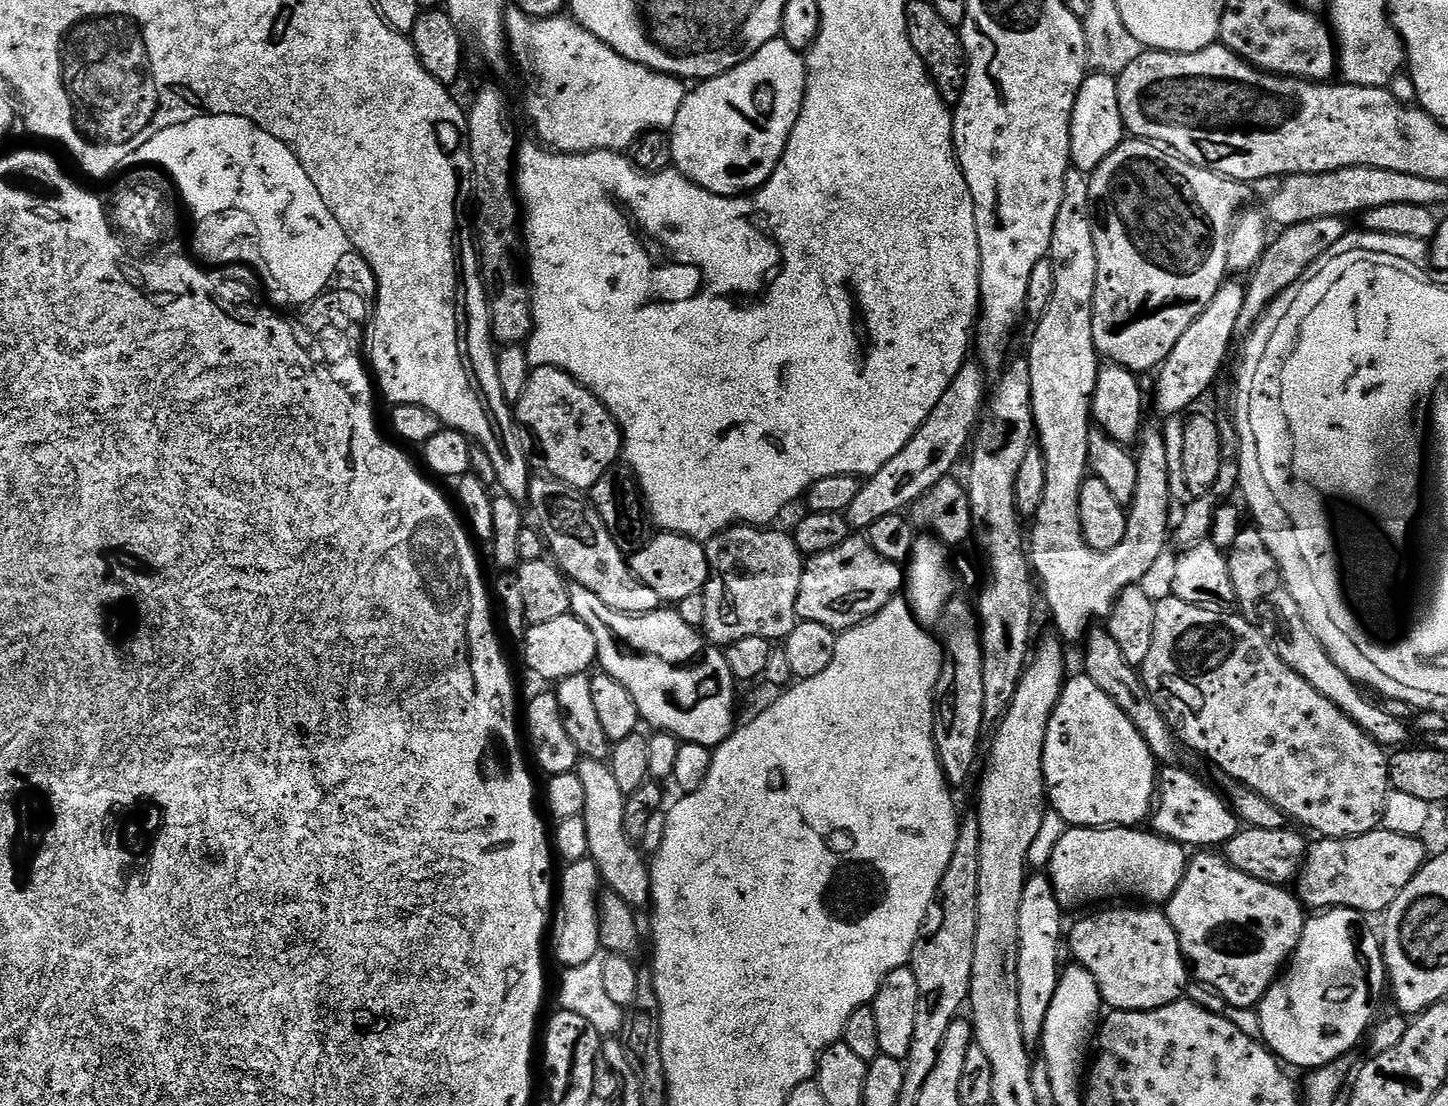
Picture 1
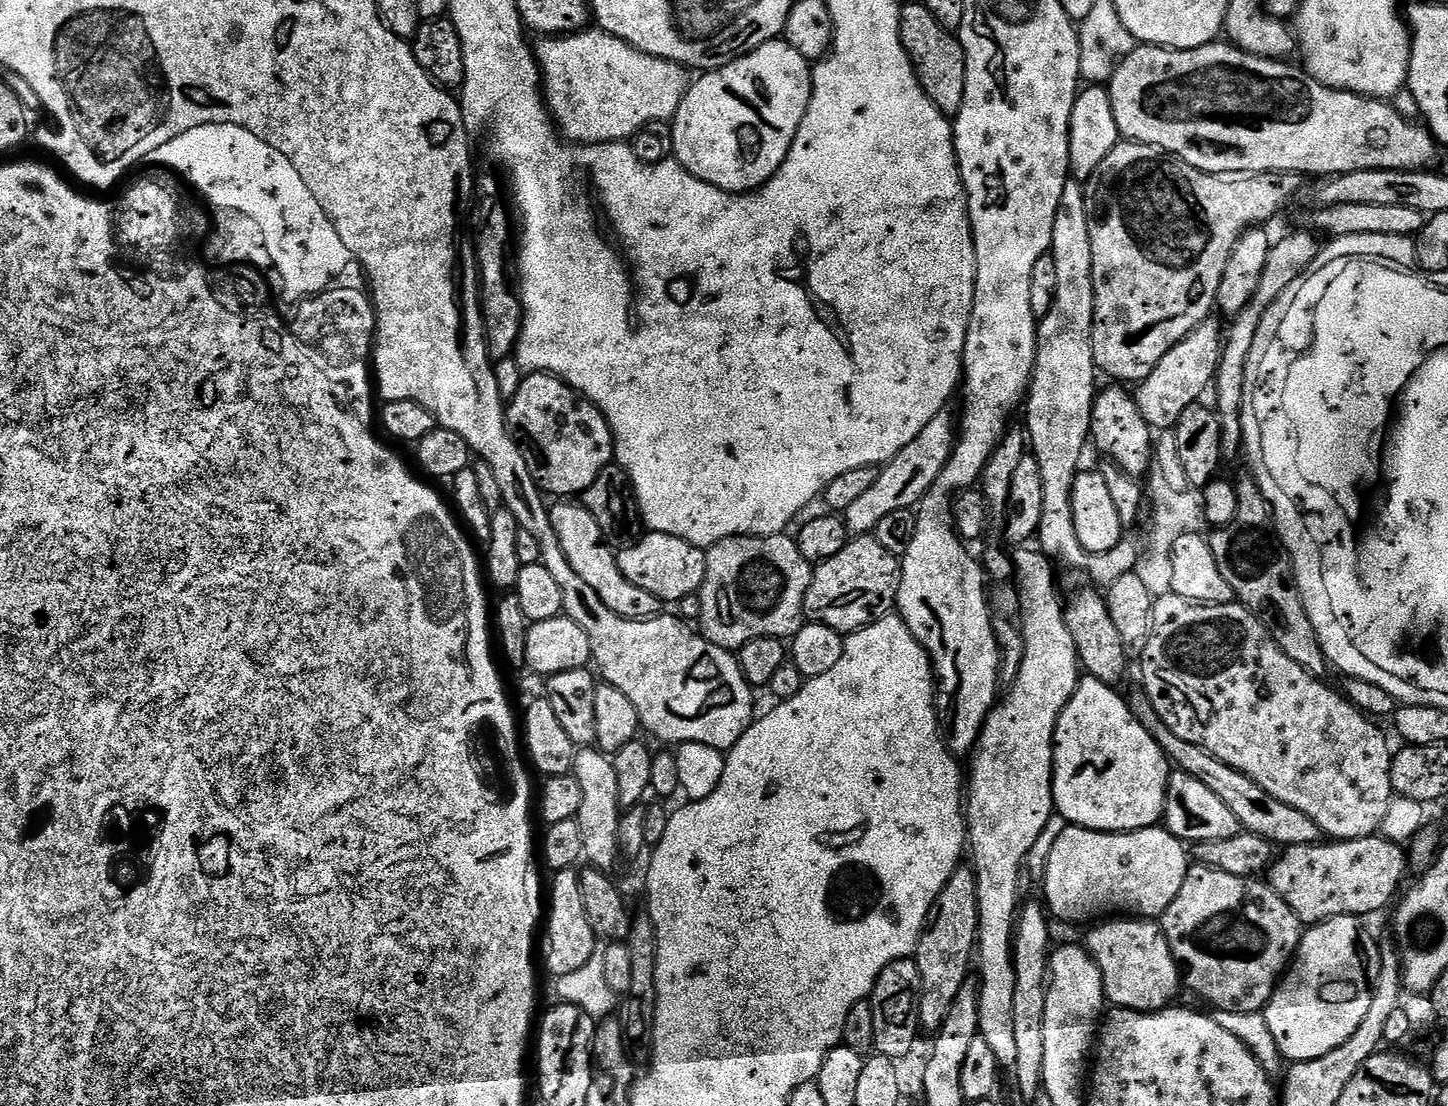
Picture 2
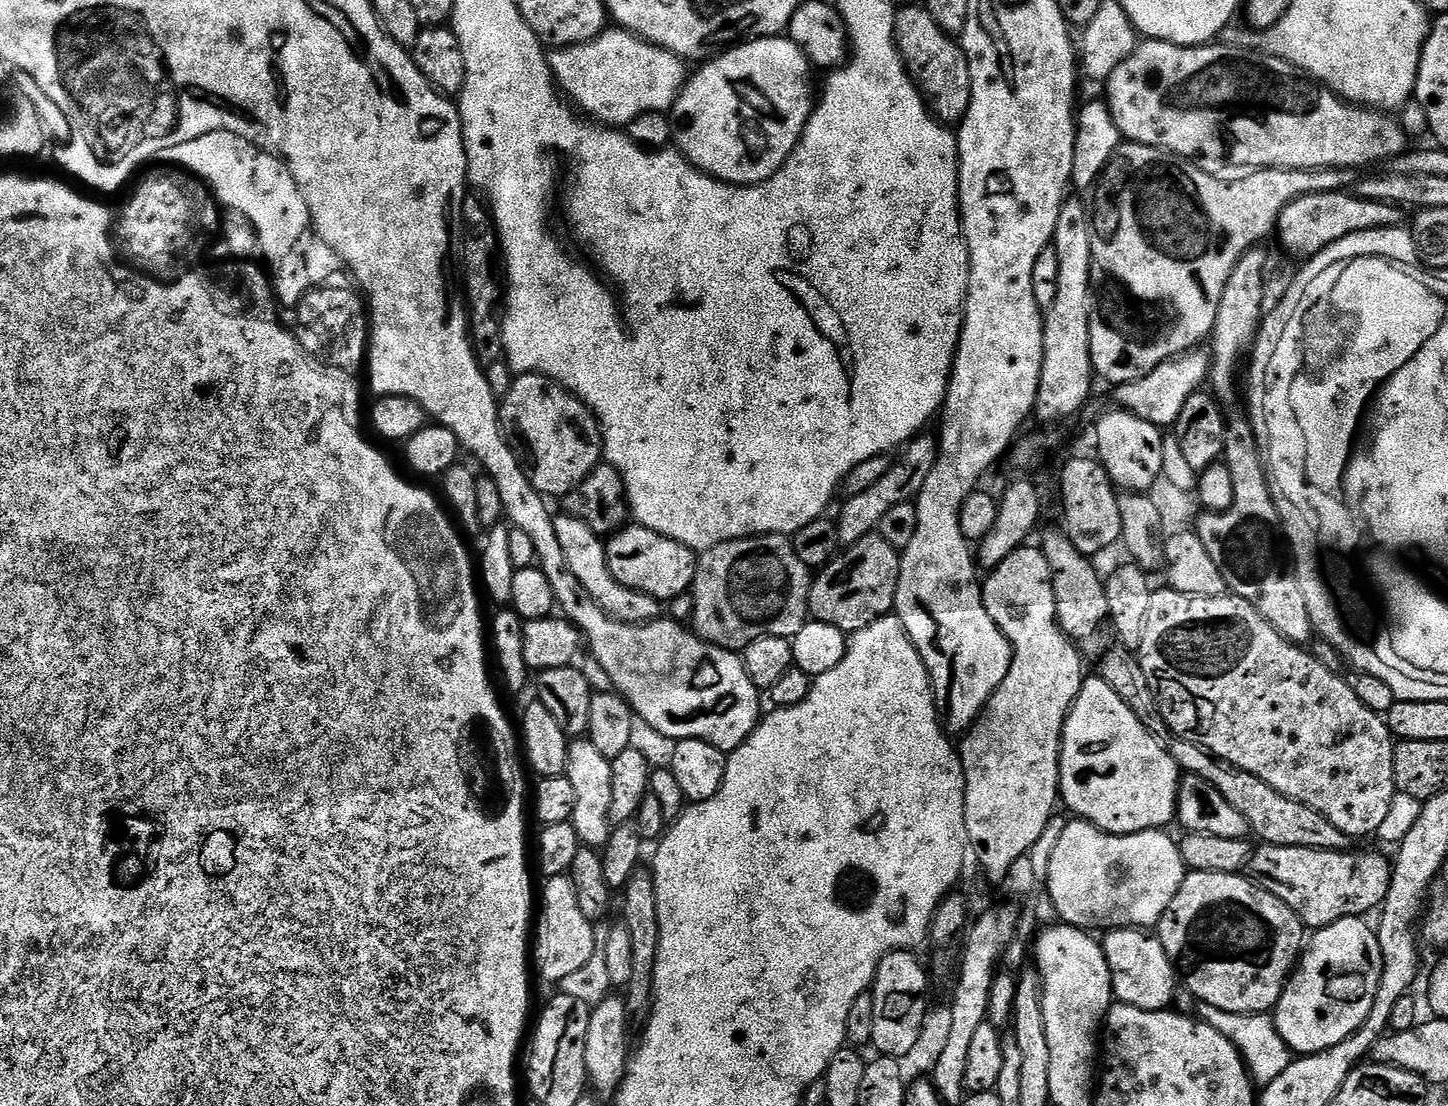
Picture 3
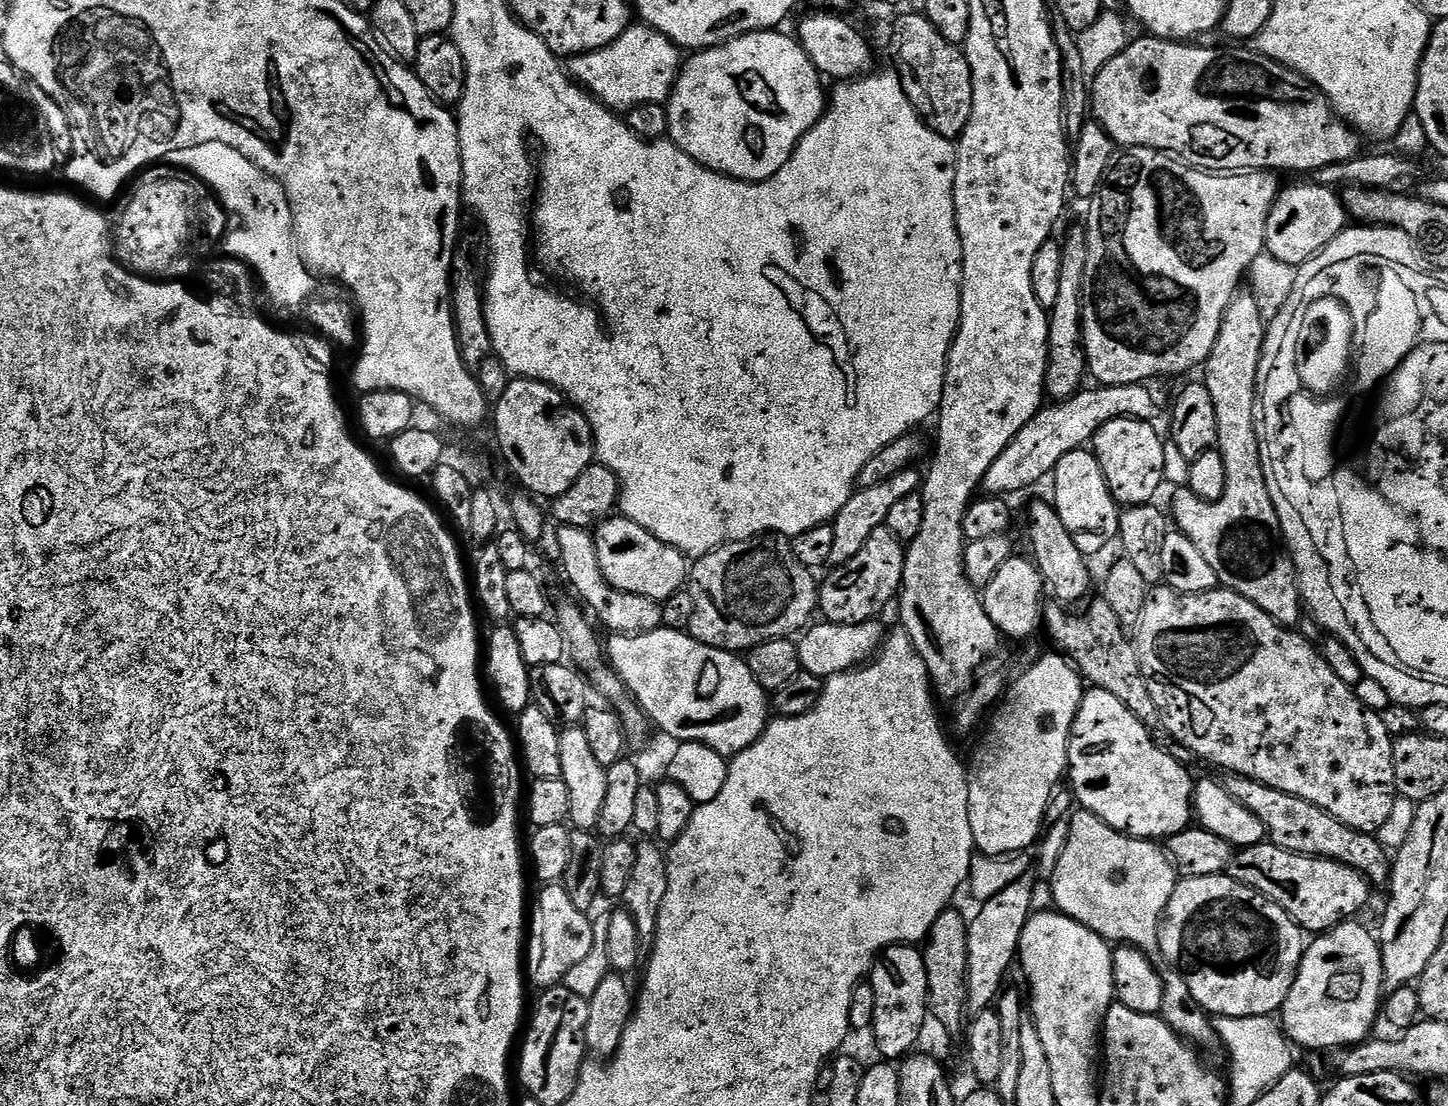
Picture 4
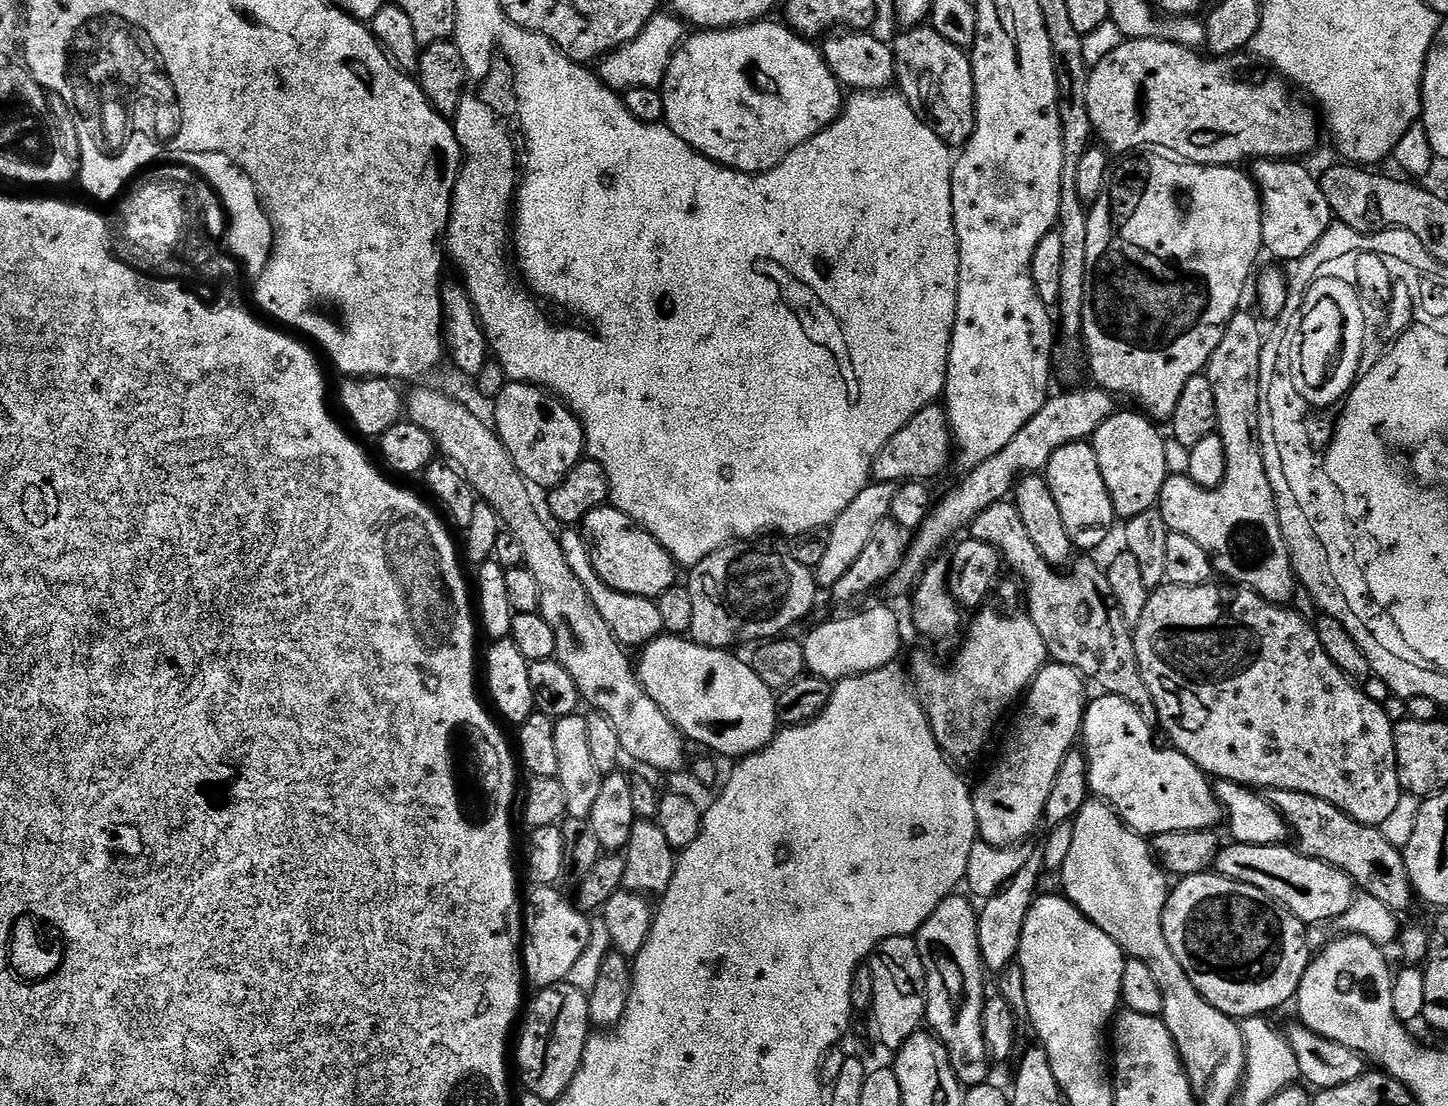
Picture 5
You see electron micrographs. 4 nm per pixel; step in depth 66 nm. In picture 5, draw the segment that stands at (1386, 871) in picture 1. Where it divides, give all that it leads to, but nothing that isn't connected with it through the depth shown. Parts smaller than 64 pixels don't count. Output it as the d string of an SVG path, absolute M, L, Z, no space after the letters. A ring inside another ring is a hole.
M1228 842L1221 847L1217 854L1214 868L1219 875L1230 878L1234 882L1254 886L1262 895L1267 896L1273 904L1297 916L1305 926L1324 926L1320 924L1326 923L1327 920L1339 921L1340 916L1350 910L1354 901L1354 885L1347 874L1326 862L1300 855L1292 846L1281 846L1279 844L1250 846L1249 844Z

